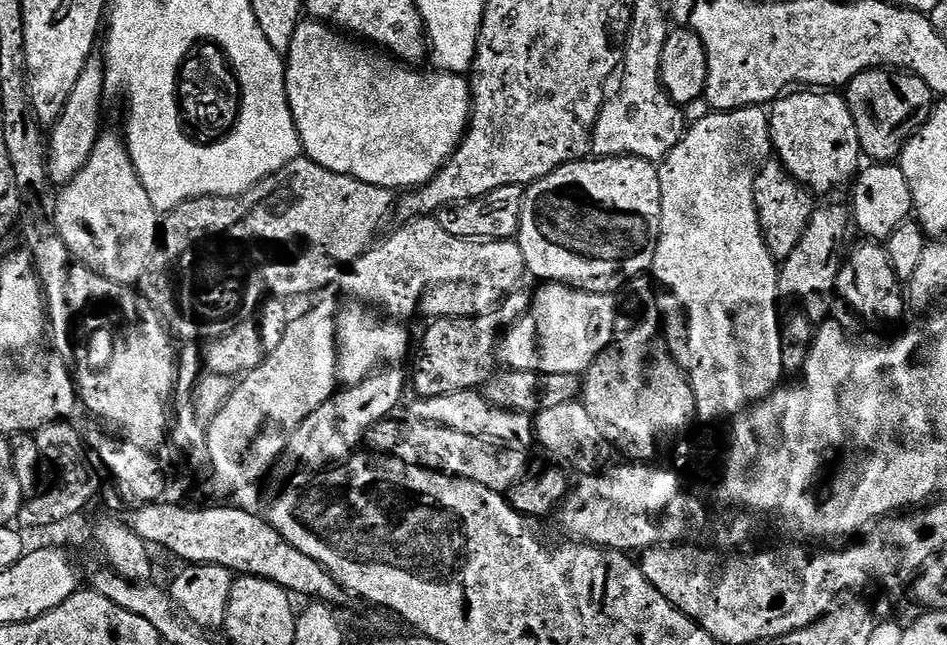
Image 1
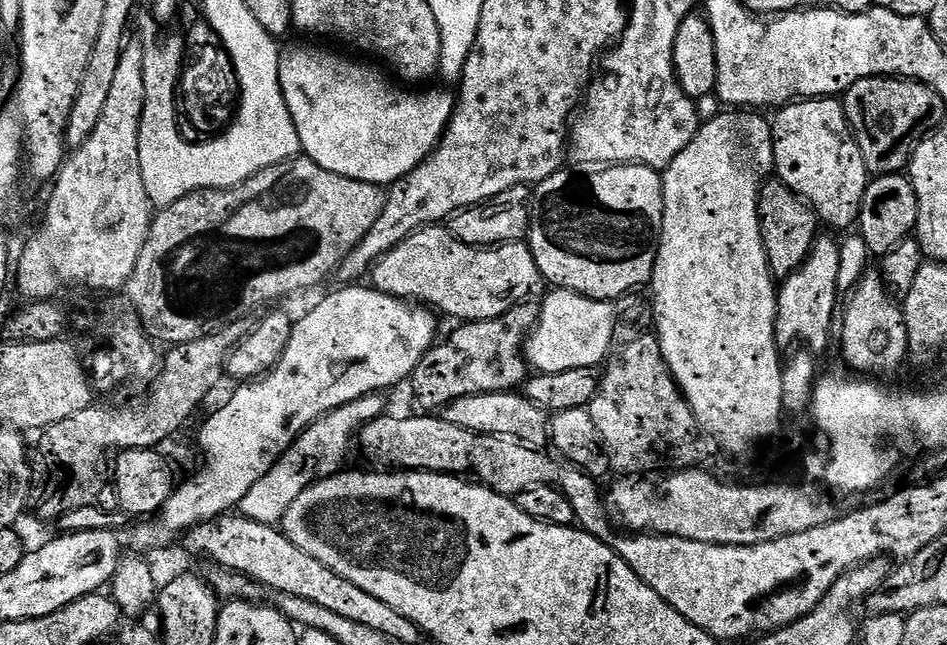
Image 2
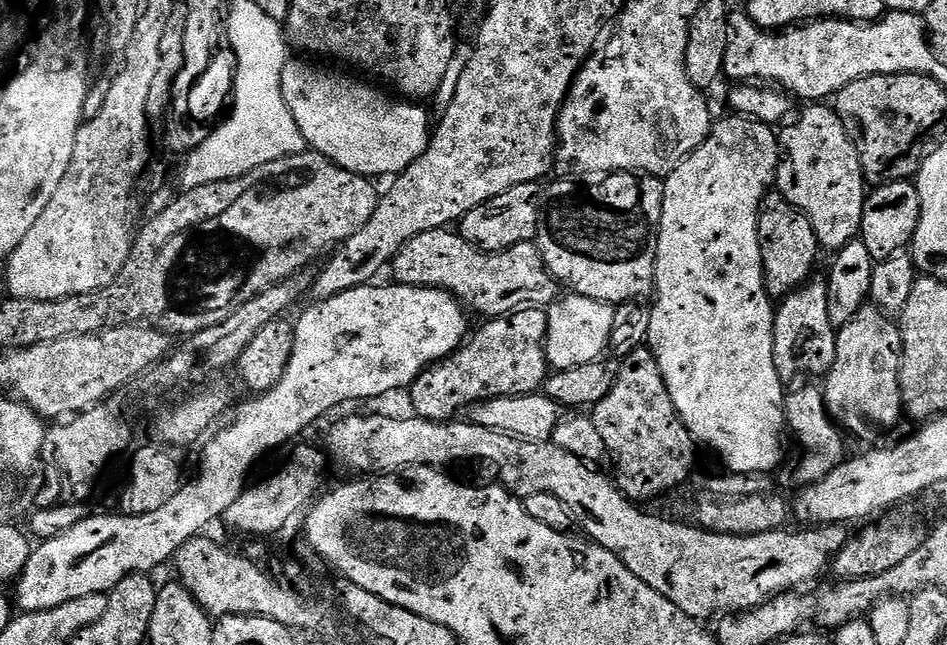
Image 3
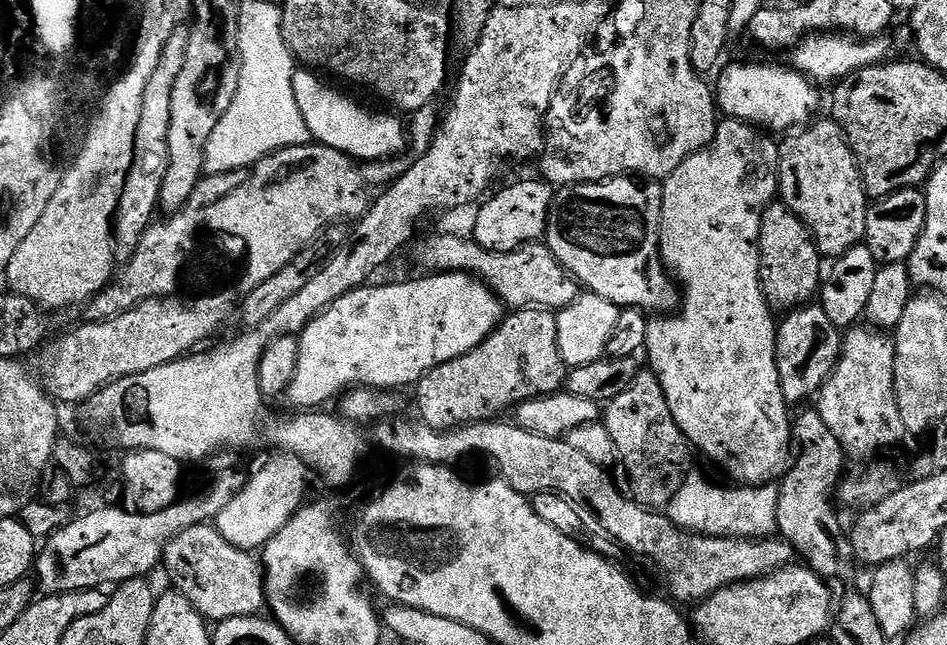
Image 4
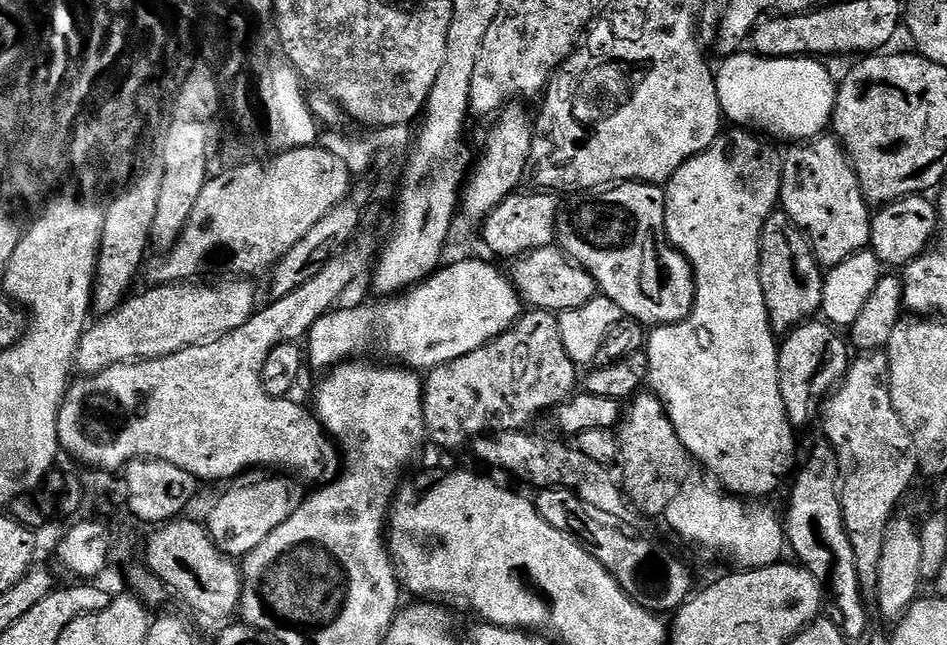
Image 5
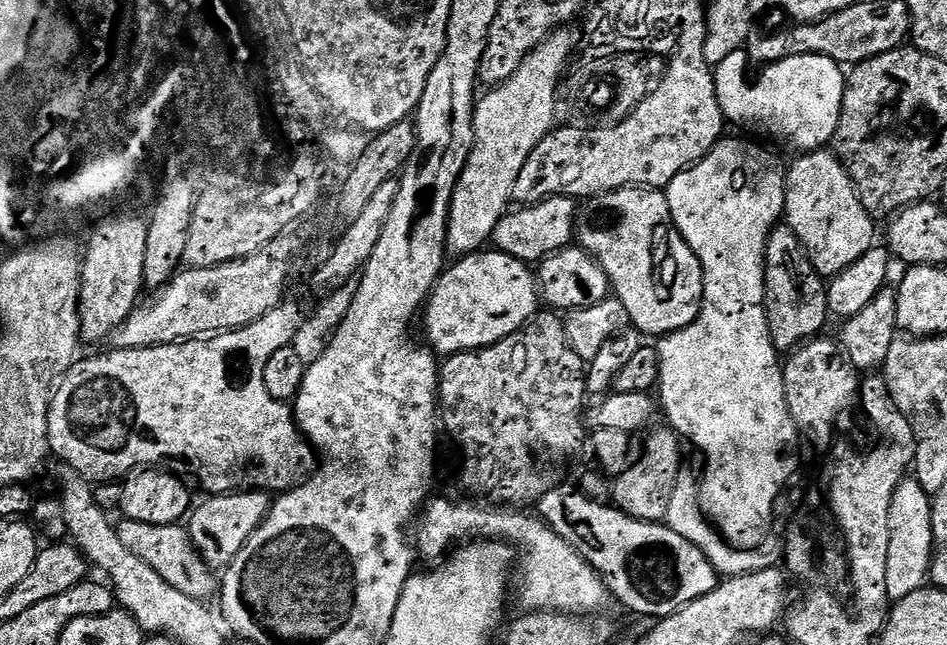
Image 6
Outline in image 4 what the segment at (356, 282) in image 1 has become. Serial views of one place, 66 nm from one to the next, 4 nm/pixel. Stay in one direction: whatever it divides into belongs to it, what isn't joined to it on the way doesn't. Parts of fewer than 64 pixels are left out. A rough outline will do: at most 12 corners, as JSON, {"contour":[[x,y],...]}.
{"contour":[[428,236],[411,249],[428,274],[483,280],[512,310],[570,306],[581,285],[547,243],[487,252]]}

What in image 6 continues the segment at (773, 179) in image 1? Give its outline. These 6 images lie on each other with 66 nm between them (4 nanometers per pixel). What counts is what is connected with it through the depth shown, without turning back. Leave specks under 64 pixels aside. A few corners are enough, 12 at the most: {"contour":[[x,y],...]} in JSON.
{"contour":[[781,222],[764,255],[764,313],[777,353],[830,320],[828,284]]}

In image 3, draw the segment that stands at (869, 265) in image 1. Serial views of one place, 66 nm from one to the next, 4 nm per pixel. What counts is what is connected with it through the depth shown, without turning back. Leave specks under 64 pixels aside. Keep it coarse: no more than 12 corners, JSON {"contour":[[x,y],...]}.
{"contour":[[875,306],[838,329],[822,380],[833,421],[894,427],[899,323]]}

